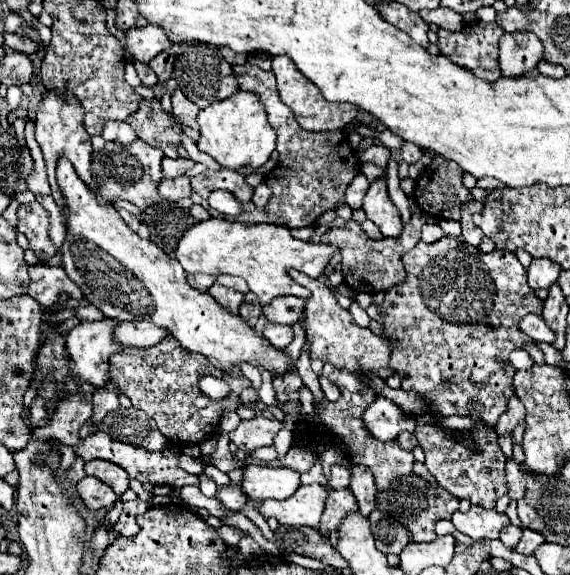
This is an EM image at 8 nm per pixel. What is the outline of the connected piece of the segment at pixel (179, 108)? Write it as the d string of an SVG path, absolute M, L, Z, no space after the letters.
M177 88L175 94L173 94L173 116L175 116L181 124L187 124L187 126L191 126L193 130L197 130L197 128L199 128L199 124L197 124L197 120L195 120L197 112L199 112L199 108Z

